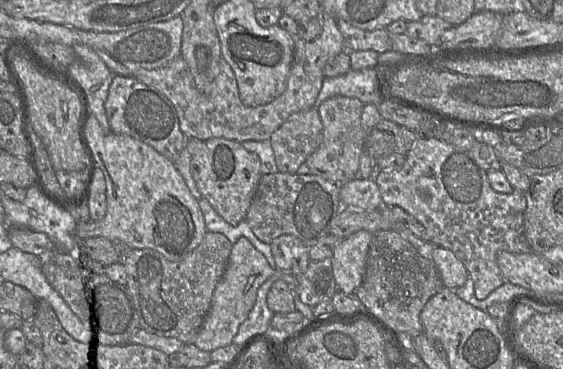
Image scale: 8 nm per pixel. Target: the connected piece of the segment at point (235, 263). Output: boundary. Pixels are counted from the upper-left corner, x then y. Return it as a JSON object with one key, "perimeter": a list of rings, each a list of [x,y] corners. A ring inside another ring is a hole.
{"perimeter":[[[240,237],[232,244],[226,269],[214,289],[209,311],[193,344],[203,351],[211,352],[233,343],[239,326],[245,321],[254,306],[258,288],[275,274],[278,274],[278,279],[284,280],[289,286],[296,287],[296,275],[290,271],[272,268],[265,256],[246,237]]]}

